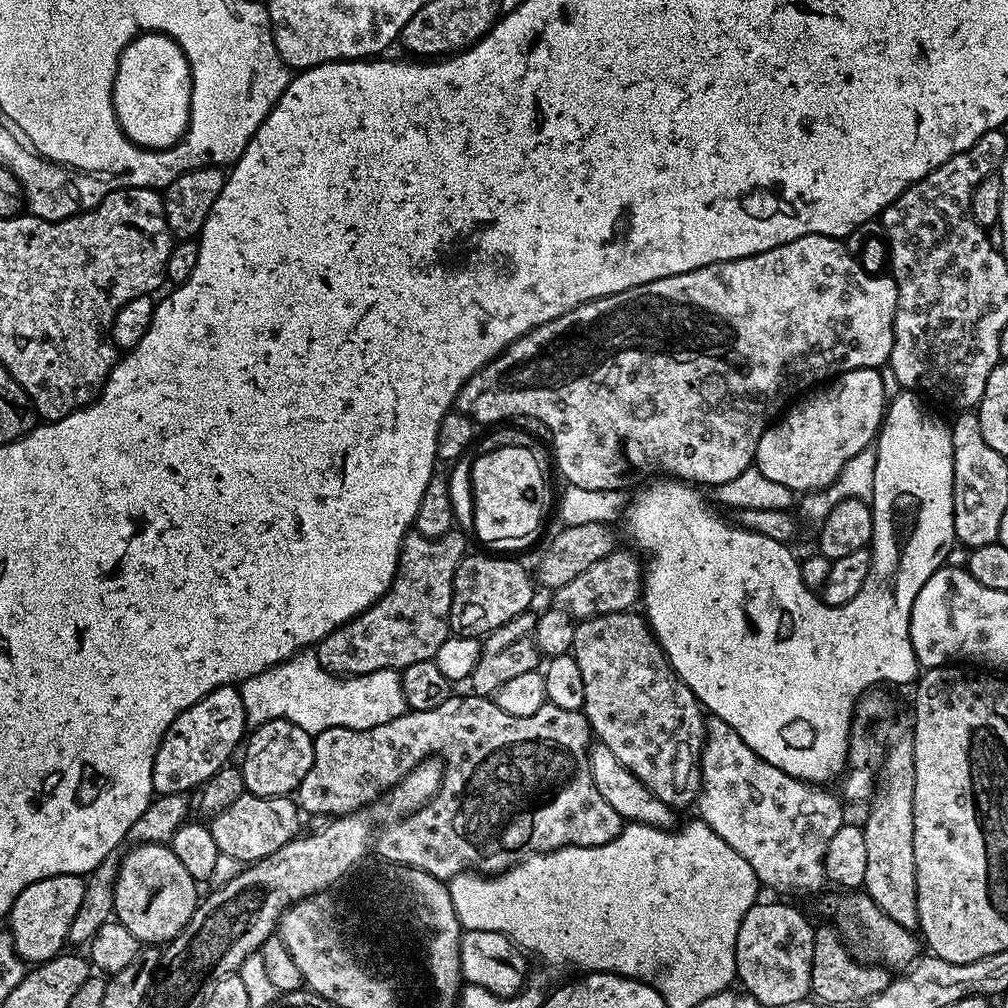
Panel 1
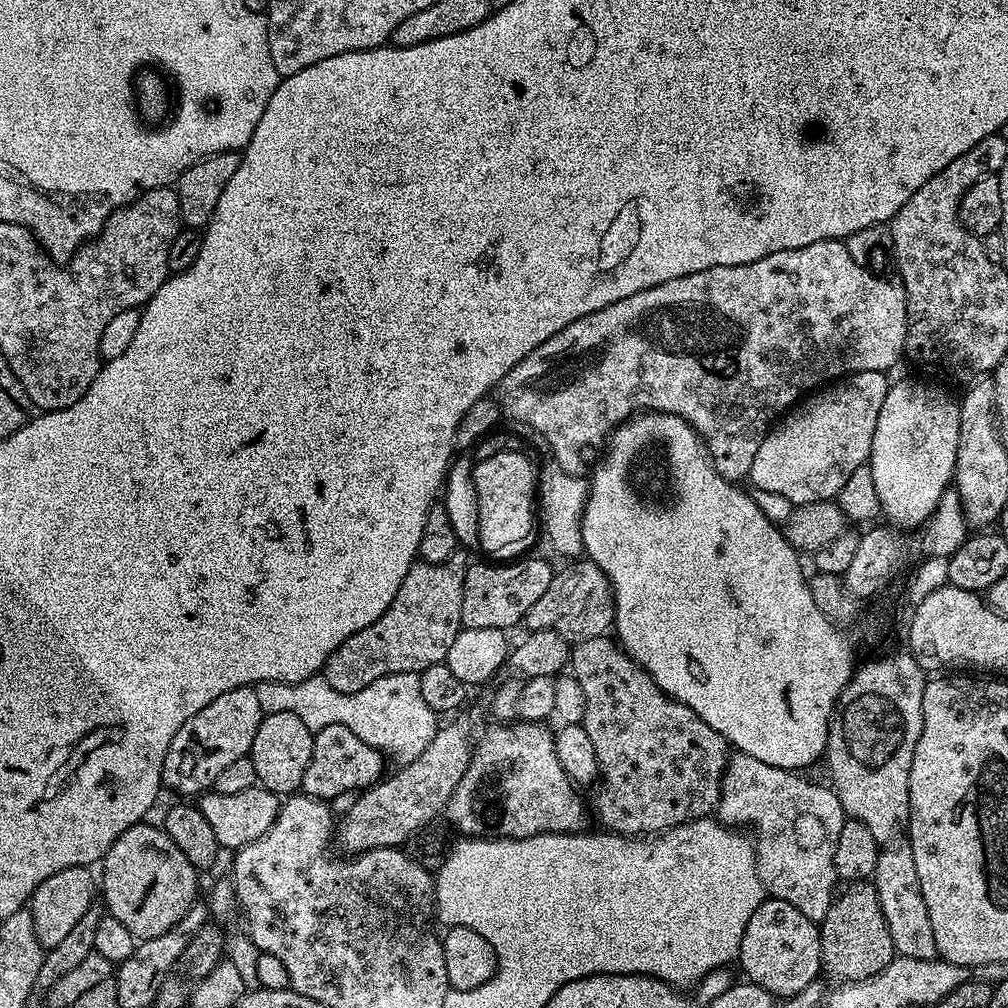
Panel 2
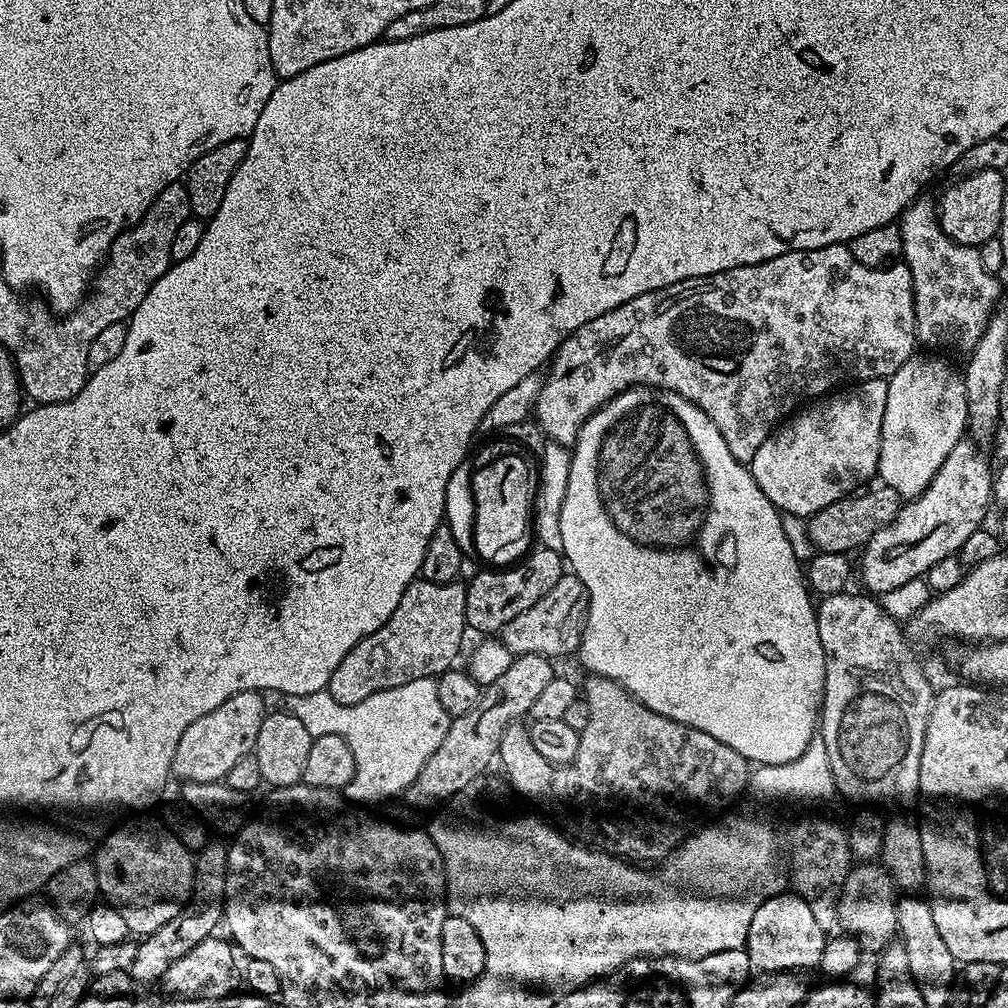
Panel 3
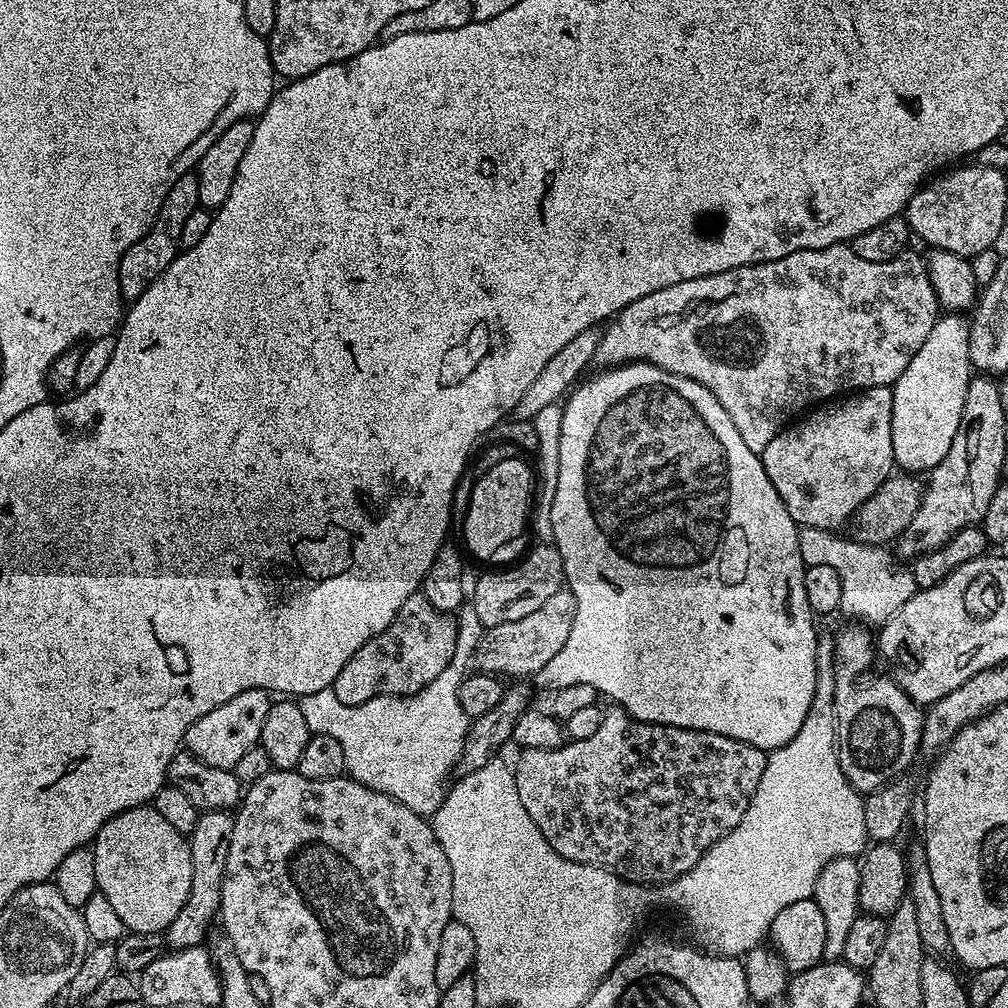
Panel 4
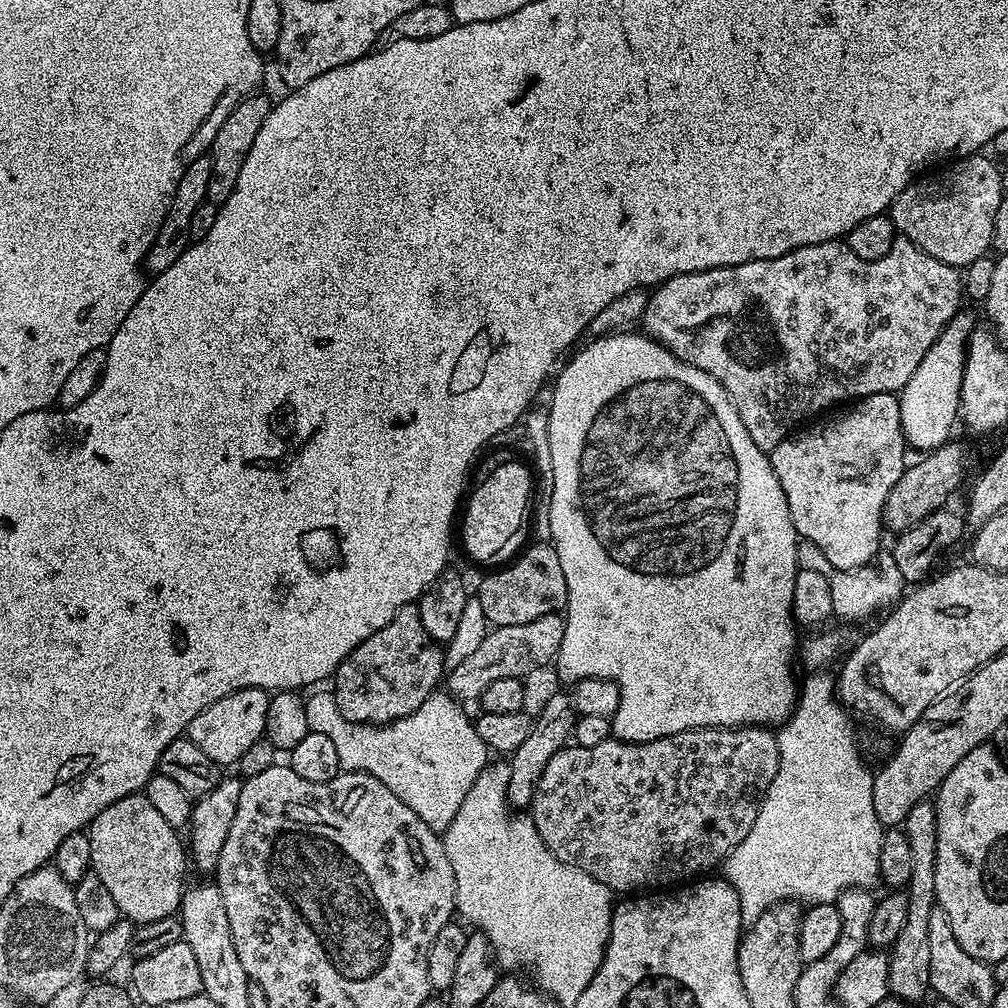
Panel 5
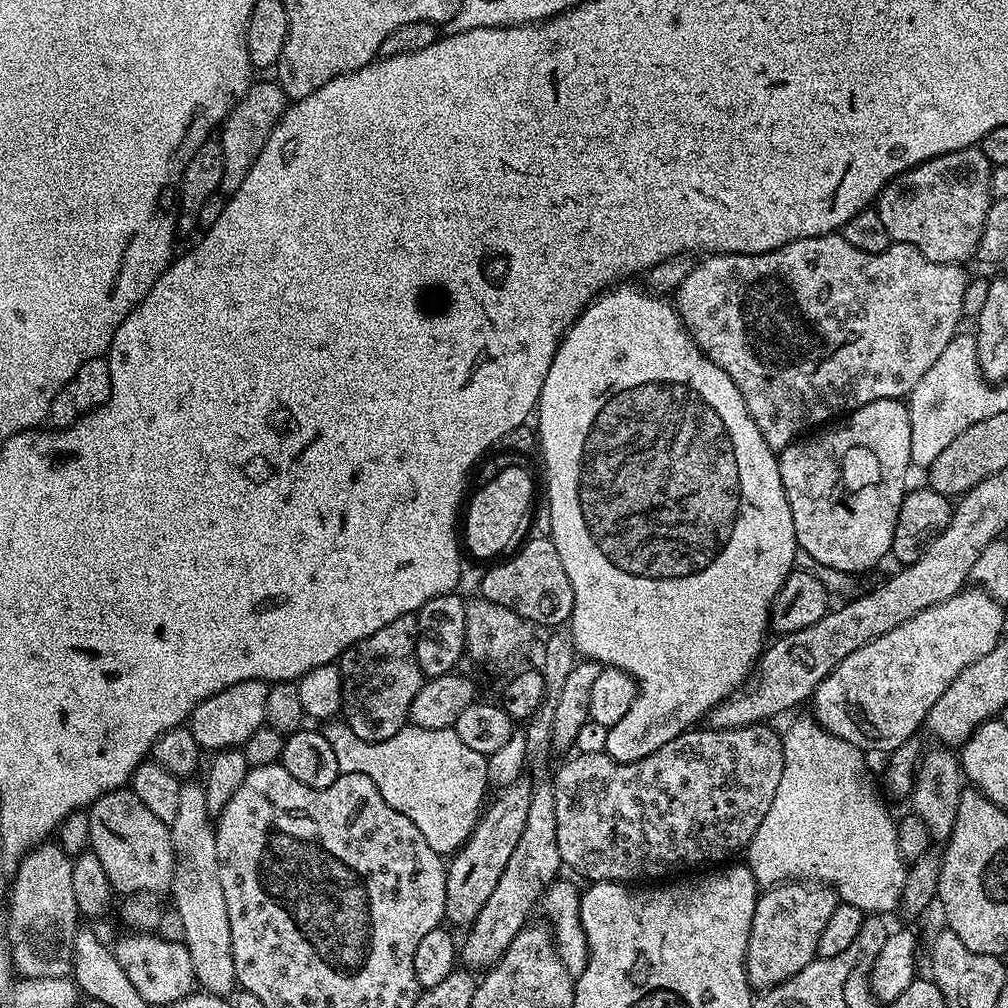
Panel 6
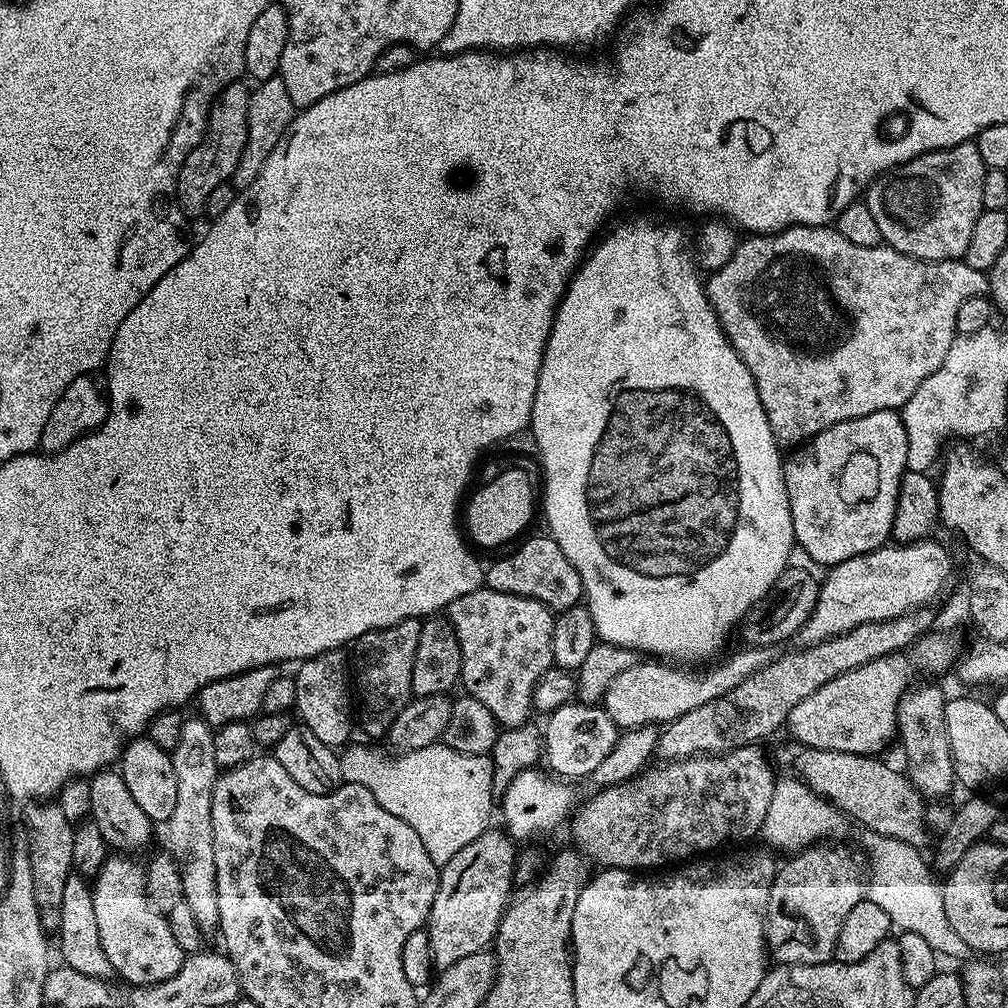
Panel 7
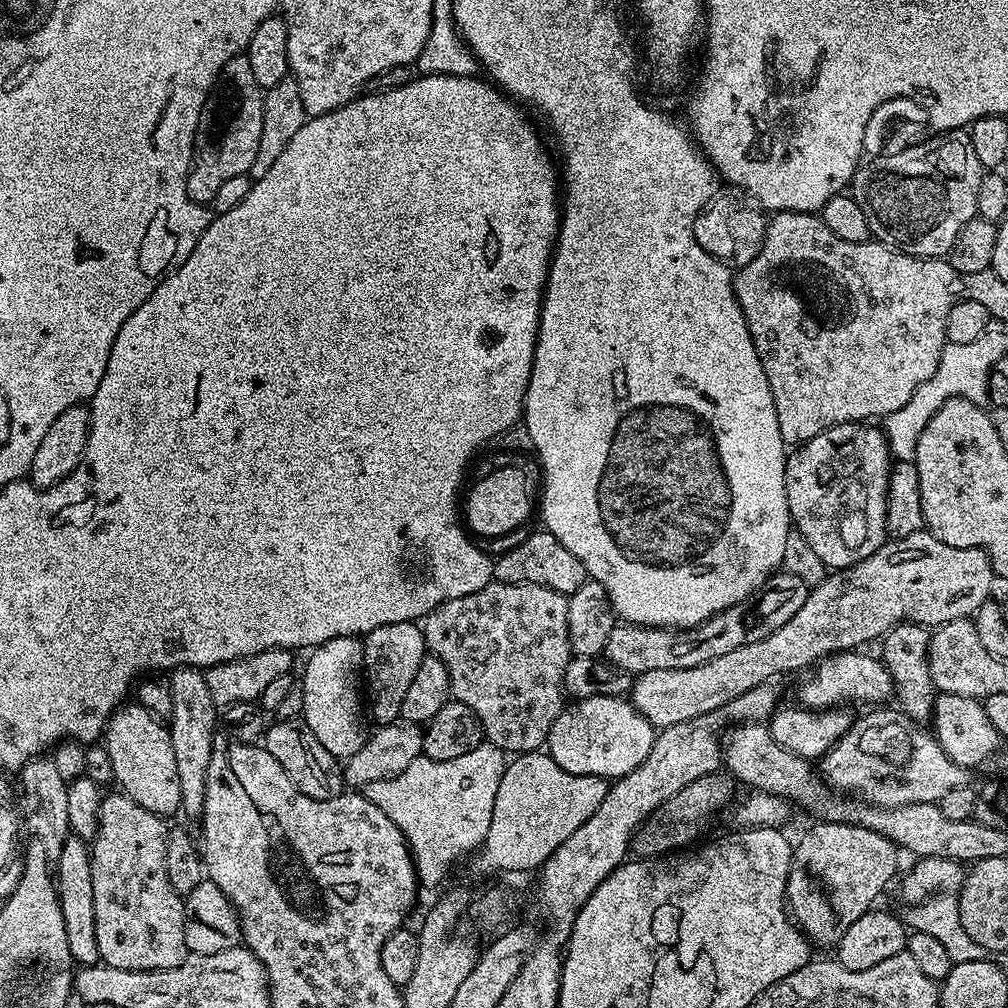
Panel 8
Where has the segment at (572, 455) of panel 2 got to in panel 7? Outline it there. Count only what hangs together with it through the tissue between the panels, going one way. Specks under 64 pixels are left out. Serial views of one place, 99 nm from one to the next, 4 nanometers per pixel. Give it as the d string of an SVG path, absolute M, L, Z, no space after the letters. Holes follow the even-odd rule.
M794 224L780 232L752 234L741 239L736 245L734 254L721 268L707 277L706 291L708 301L726 334L726 338L734 346L742 362L750 370L750 374L758 389L758 398L762 402L762 410L766 410L766 418L772 427L777 445L792 444L799 446L812 437L834 426L838 422L846 422L850 418L862 418L866 414L874 414L874 410L900 410L904 403L942 366L946 358L946 350L950 350L952 340L956 337L956 319L958 306L966 298L983 296L988 290L988 277L985 273L974 270L974 266L958 260L919 260L913 256L902 254L887 246L871 248L870 246L854 246L842 238L832 226L806 226Z

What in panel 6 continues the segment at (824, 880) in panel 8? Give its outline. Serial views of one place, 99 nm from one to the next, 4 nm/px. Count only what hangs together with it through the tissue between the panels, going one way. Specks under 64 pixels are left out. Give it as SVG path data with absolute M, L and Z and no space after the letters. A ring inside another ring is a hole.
M815 882L773 884L757 895L744 959L753 989L778 986L817 959L818 938L822 938L822 930L826 930L826 922L830 922L837 903L838 897L831 888Z

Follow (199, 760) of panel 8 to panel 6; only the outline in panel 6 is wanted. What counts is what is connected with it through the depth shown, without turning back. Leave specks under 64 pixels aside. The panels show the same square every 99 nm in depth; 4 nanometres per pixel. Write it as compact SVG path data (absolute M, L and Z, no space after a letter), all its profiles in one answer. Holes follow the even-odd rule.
M181 783L178 790L178 814L170 826L170 842L174 846L174 858L176 859L170 889L171 907L182 918L182 930L184 931L182 943L190 950L190 962L194 962L197 985L205 993L225 998L231 997L232 988L237 987L237 982L234 954L230 946L230 918L226 918L226 898L222 895L222 882L218 878L218 846L216 845L214 816L206 806L203 783Z

